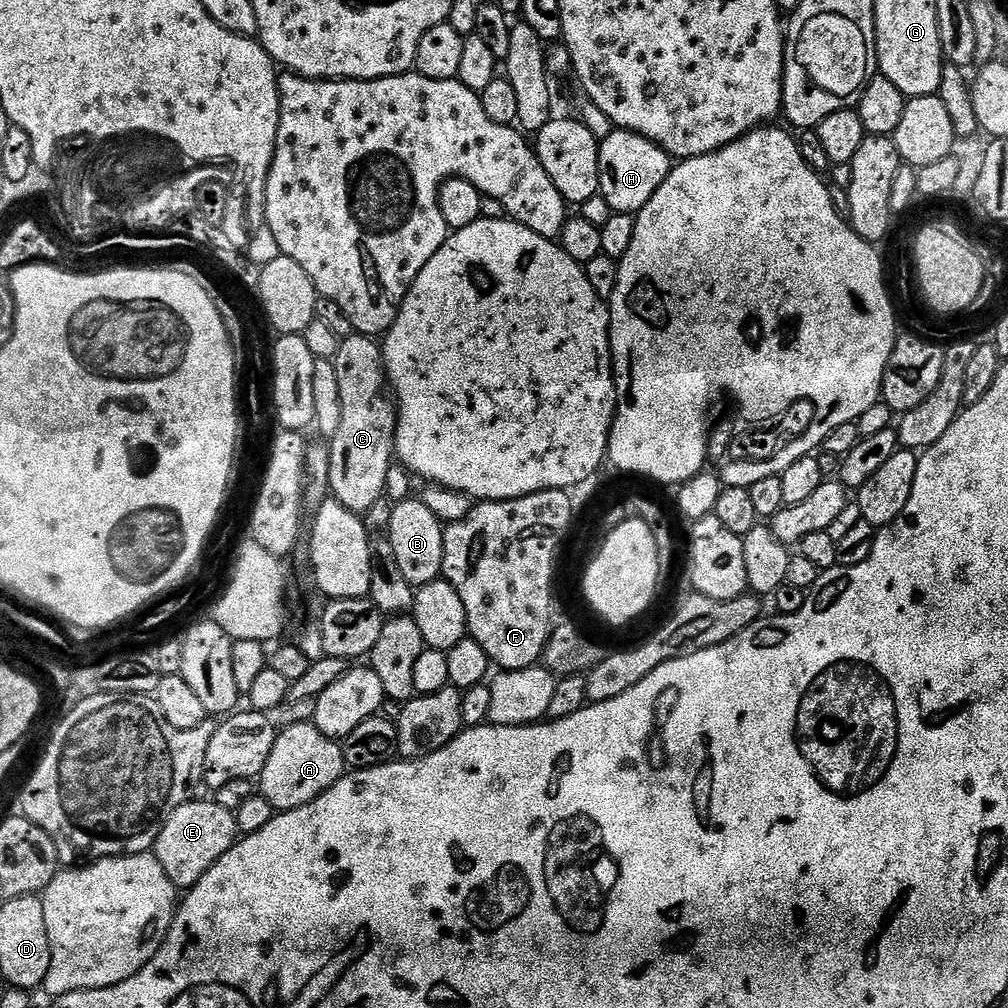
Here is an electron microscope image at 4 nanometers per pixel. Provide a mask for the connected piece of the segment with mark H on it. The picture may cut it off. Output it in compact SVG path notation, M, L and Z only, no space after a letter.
M613 130L610 138L600 141L598 154L598 178L600 179L600 195L610 202L613 213L640 212L650 198L654 198L654 190L666 182L674 167L673 157L666 150L659 148L650 138L642 134L634 134L623 130Z

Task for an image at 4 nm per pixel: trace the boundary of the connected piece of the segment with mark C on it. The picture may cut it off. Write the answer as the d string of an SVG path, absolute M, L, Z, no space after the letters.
M359 334L343 337L338 354L331 362L334 375L338 377L342 418L327 445L330 456L328 489L333 499L360 516L387 491L388 471L394 465L396 406L384 370L384 353L373 337Z

